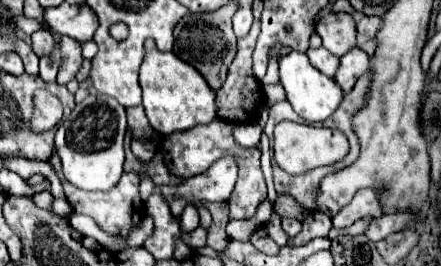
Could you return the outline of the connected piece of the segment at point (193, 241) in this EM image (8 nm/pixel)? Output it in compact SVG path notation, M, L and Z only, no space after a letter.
M201 226L197 227L190 233L182 233L184 242L193 248L200 248L206 246L207 230Z

